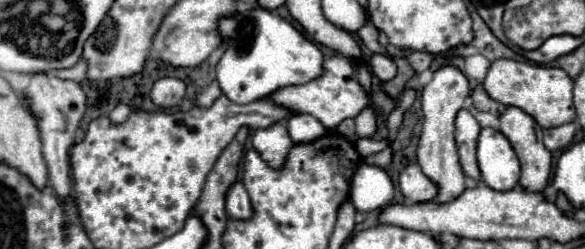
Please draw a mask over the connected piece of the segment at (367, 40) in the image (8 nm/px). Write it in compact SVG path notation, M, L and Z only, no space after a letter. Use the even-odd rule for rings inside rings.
M371 19L359 29L359 35L361 35L361 39L363 39L363 43L373 51L373 53L383 53L383 55L389 55L387 51L385 51L385 47L381 47L379 45L379 41L377 41L377 29L375 29L375 25L371 23Z

